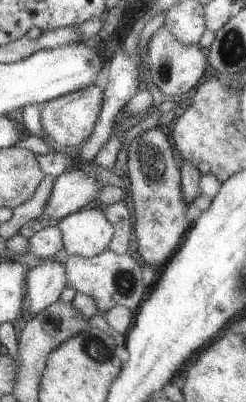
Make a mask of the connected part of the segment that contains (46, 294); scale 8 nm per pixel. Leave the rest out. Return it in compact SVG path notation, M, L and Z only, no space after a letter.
M47 260L47 262L37 264L27 274L27 294L25 294L23 308L27 308L29 314L39 314L43 308L47 308L59 300L59 294L65 286L67 286L67 274L65 274L63 260Z

